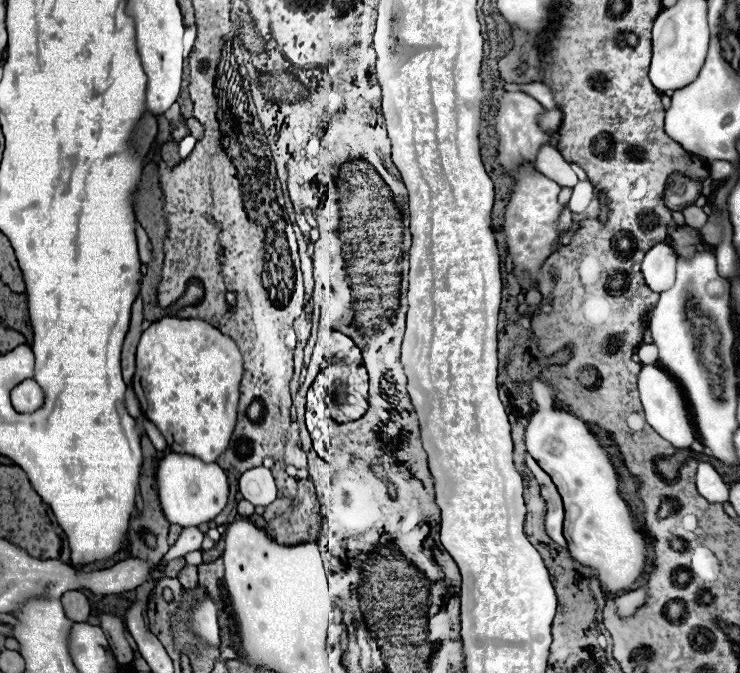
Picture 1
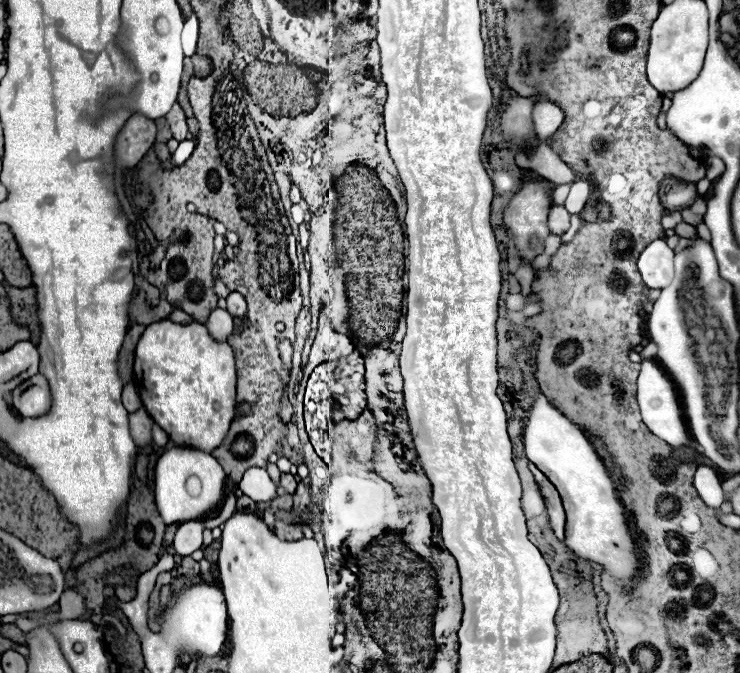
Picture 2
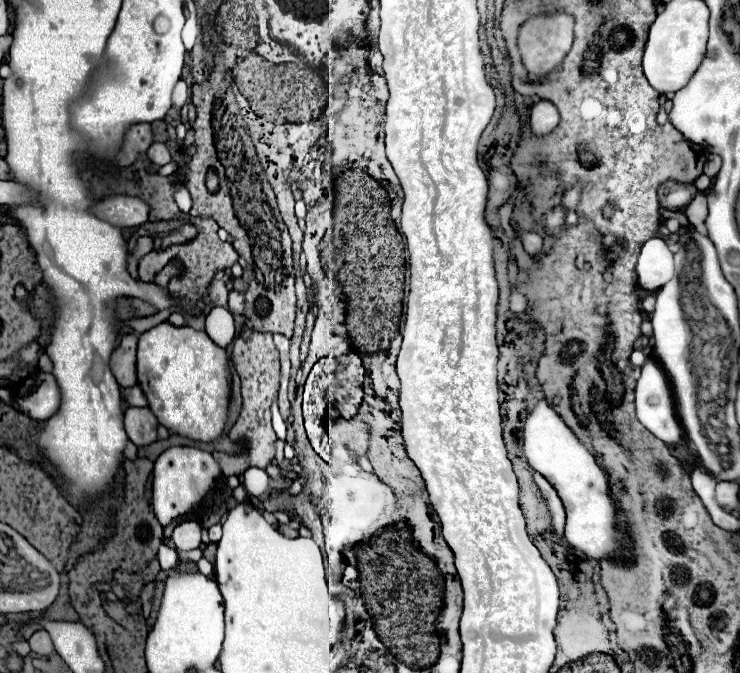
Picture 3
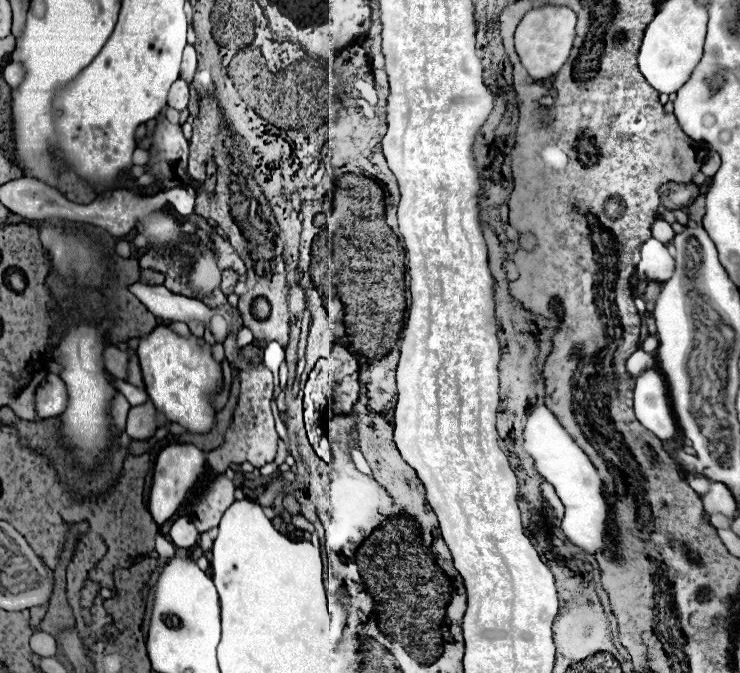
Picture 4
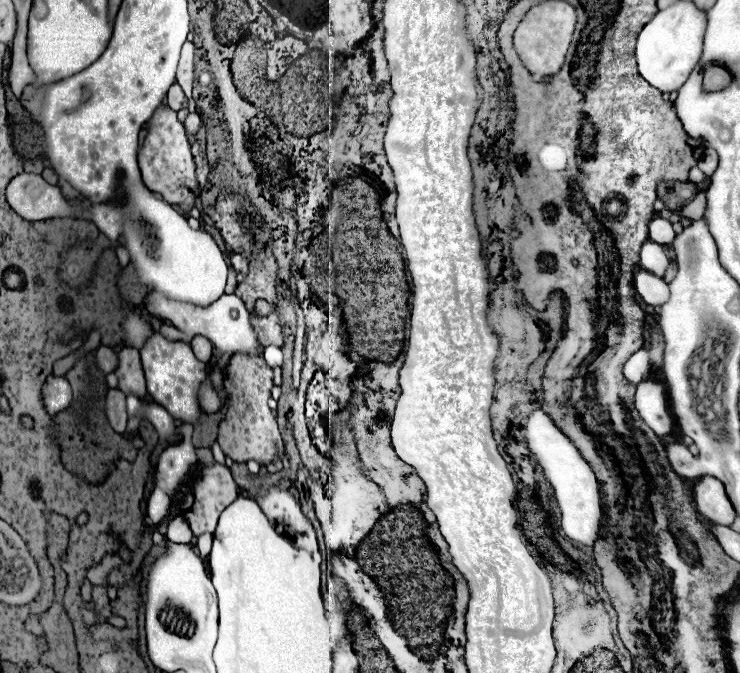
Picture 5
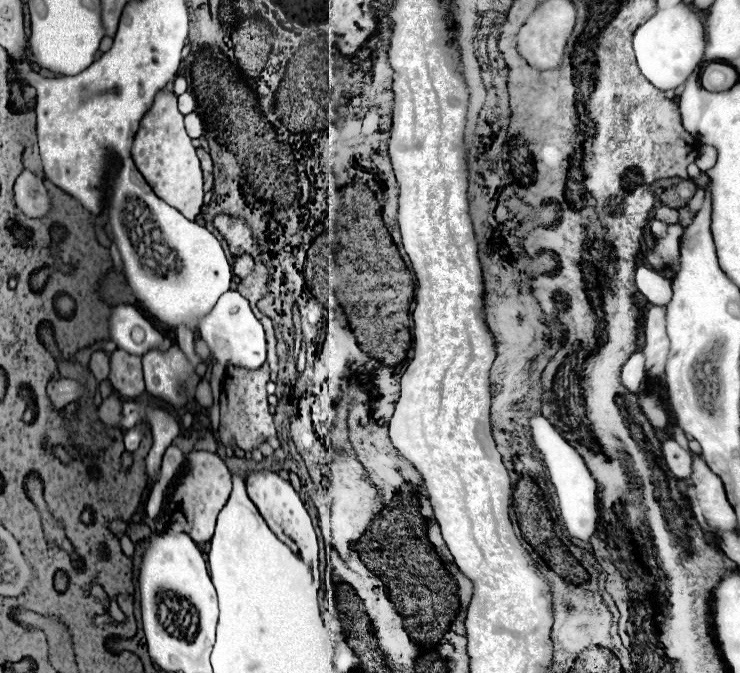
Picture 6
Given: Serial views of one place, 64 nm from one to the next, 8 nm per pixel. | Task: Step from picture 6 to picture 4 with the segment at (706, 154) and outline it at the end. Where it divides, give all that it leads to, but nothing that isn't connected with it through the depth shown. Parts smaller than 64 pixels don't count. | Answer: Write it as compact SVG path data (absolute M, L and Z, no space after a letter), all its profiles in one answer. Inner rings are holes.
M710 151L707 155L706 162L702 164L702 174L704 176L714 176L721 165L721 158L715 151ZM714 154L714 156L712 156Z

